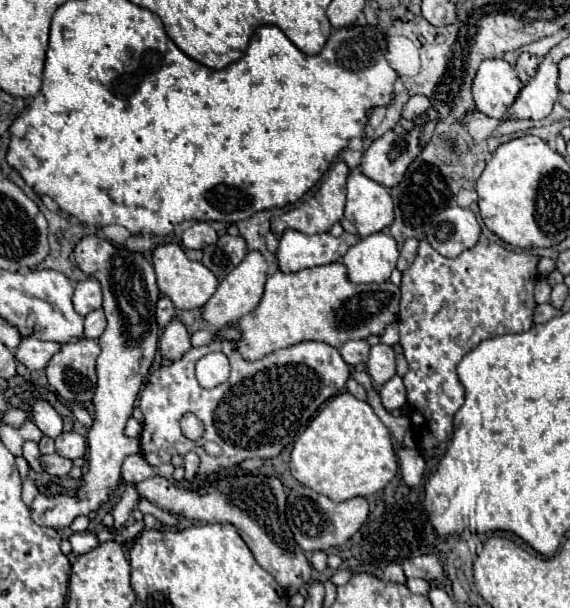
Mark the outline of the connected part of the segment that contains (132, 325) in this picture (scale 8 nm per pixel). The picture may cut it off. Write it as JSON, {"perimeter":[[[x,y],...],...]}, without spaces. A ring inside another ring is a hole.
{"perimeter":[[[99,236],[81,238],[71,260],[79,270],[97,278],[103,288],[103,312],[107,316],[107,328],[99,338],[101,354],[97,358],[97,390],[93,396],[95,422],[89,430],[89,472],[83,476],[85,484],[67,490],[59,496],[37,494],[31,508],[31,518],[39,526],[47,528],[67,528],[77,516],[99,510],[109,502],[113,488],[121,478],[121,464],[125,456],[141,450],[139,438],[127,438],[123,434],[125,422],[133,414],[133,406],[139,388],[149,372],[155,352],[157,352],[157,322],[155,322],[155,302],[159,300],[159,290],[155,284],[155,272],[151,262],[141,252],[131,252],[127,248],[117,248]]]}

